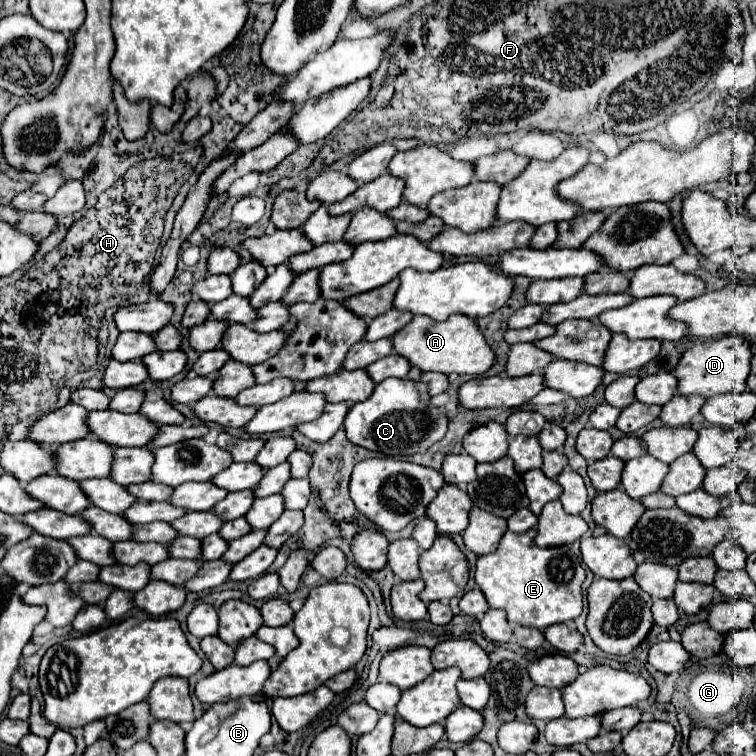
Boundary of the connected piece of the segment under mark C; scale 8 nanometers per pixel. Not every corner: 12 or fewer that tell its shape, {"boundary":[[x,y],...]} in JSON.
{"boundary":[[408,378],[350,406],[346,438],[386,456],[426,452],[448,416]]}

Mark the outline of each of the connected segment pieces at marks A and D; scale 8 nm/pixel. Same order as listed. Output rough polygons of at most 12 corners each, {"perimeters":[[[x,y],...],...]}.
{"perimeters":[[[414,316],[394,354],[424,372],[480,376],[494,352],[470,318]],[[732,334],[696,344],[674,374],[682,396],[744,392],[752,348]]]}

